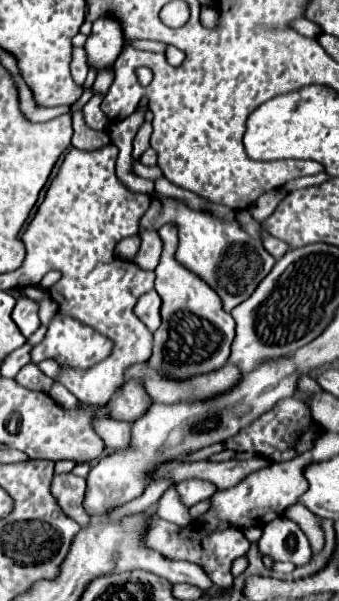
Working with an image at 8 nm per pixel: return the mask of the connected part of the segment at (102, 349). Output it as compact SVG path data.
M57 314L51 320L45 338L39 344L35 344L29 354L35 364L39 364L45 358L55 358L59 364L69 364L73 368L87 368L87 366L103 360L109 352L111 352L111 342L105 340L101 334L97 334L93 328L87 328L81 322L75 322L71 318Z

